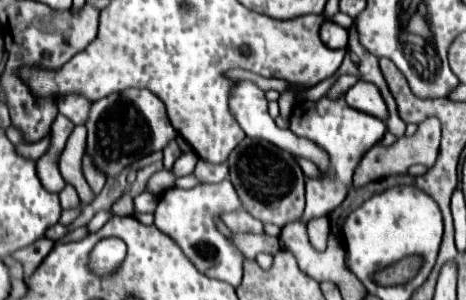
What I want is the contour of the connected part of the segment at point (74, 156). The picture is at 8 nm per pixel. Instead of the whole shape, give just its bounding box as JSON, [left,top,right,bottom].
[58,126,92,204]

